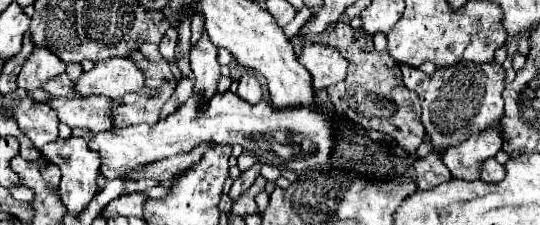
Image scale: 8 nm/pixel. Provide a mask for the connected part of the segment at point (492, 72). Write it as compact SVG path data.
M460 62L456 66L436 70L432 76L426 76L422 70L406 70L402 66L404 86L418 94L422 104L422 124L426 134L432 136L432 144L436 148L456 146L456 142L464 142L468 134L476 134L476 130L484 130L484 126L500 126L500 114L504 114L502 90L506 72L498 62L474 64Z

